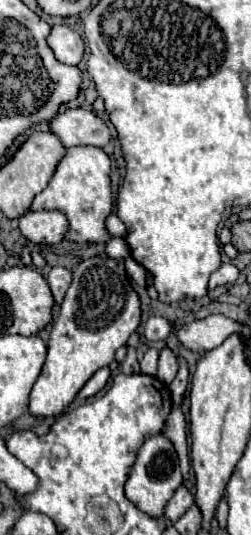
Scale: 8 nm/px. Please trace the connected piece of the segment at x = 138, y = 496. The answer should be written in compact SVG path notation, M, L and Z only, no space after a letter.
M157 434L153 438L145 440L145 444L139 448L137 460L135 460L133 470L129 474L129 480L125 484L125 496L139 510L143 510L147 516L165 518L165 506L167 506L167 502L171 500L171 496L175 494L175 490L181 484L183 484L183 478L181 478L181 470L179 470L175 448L173 448L169 438L165 438L163 434Z

